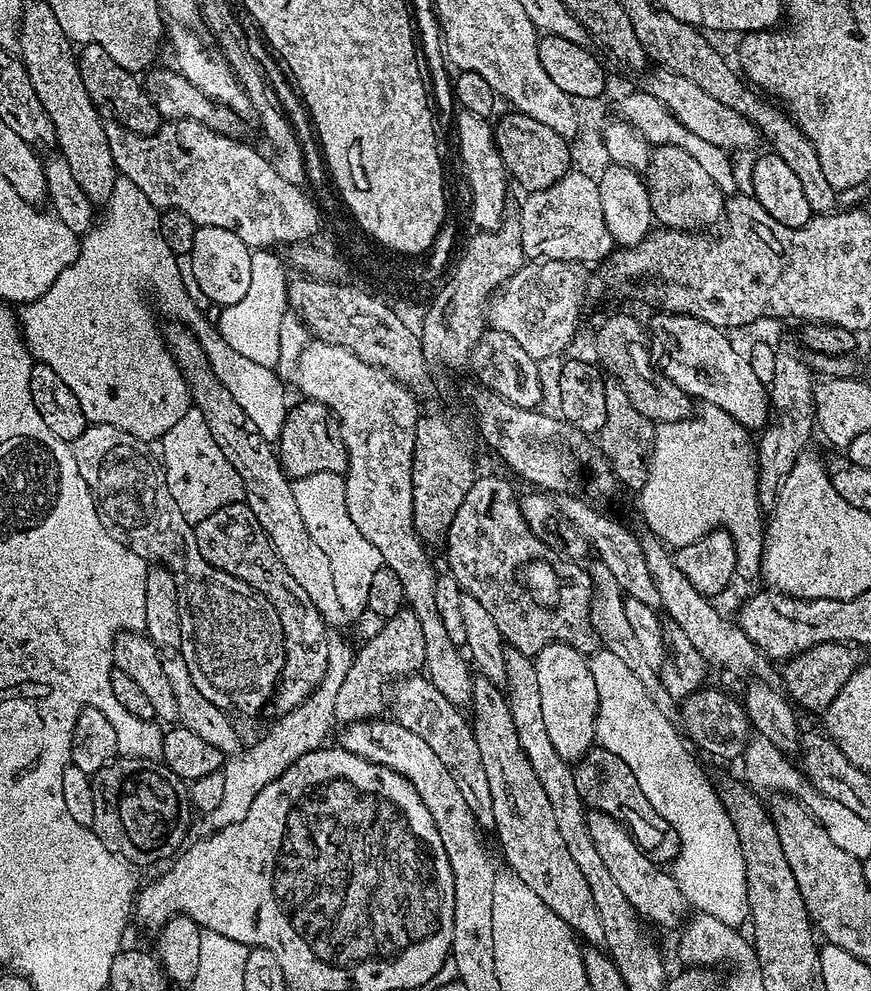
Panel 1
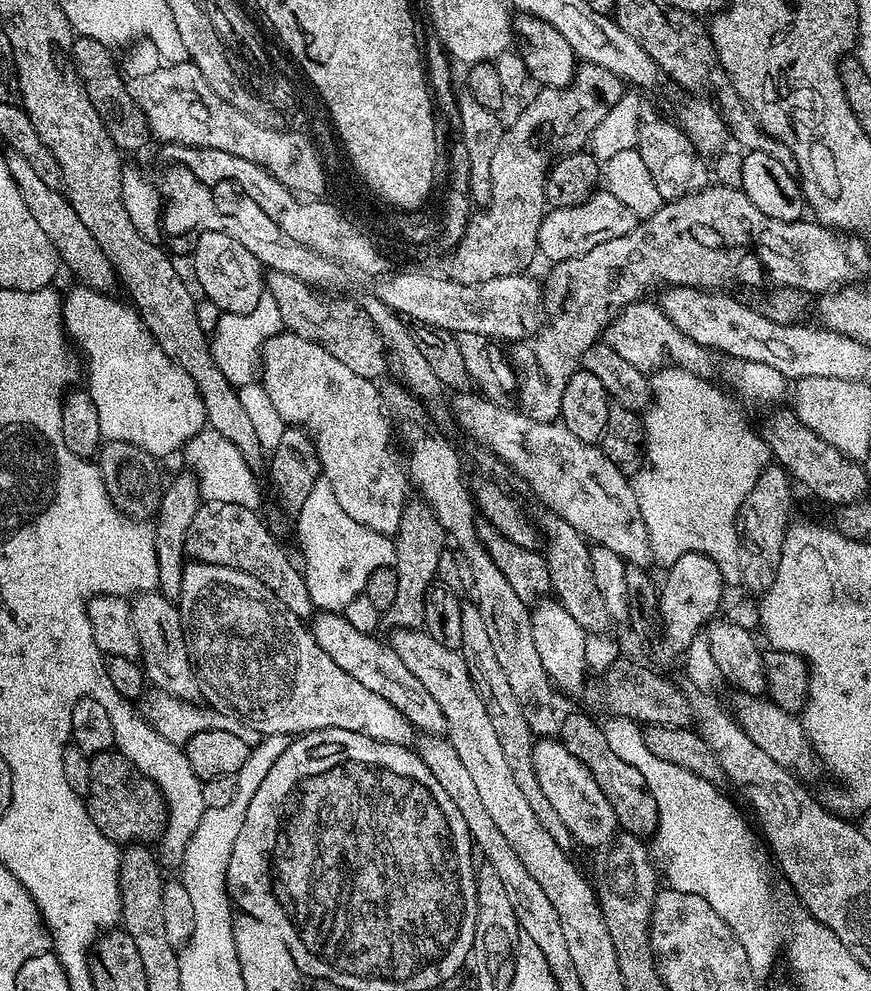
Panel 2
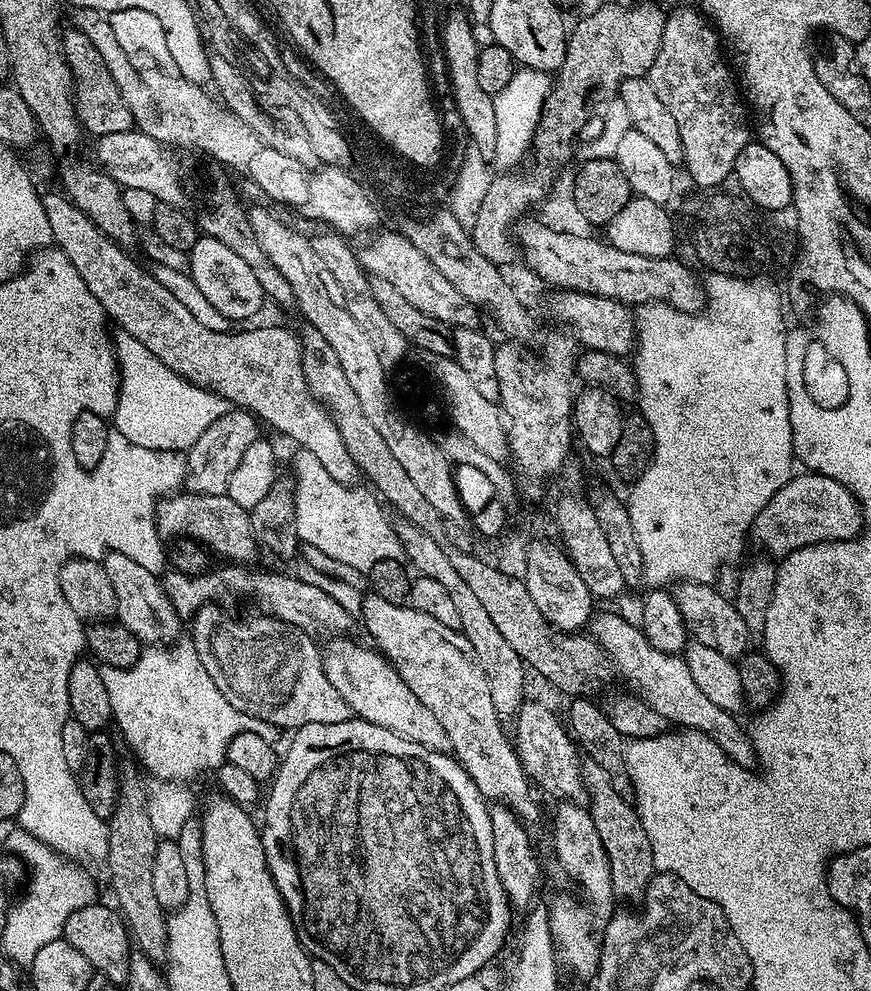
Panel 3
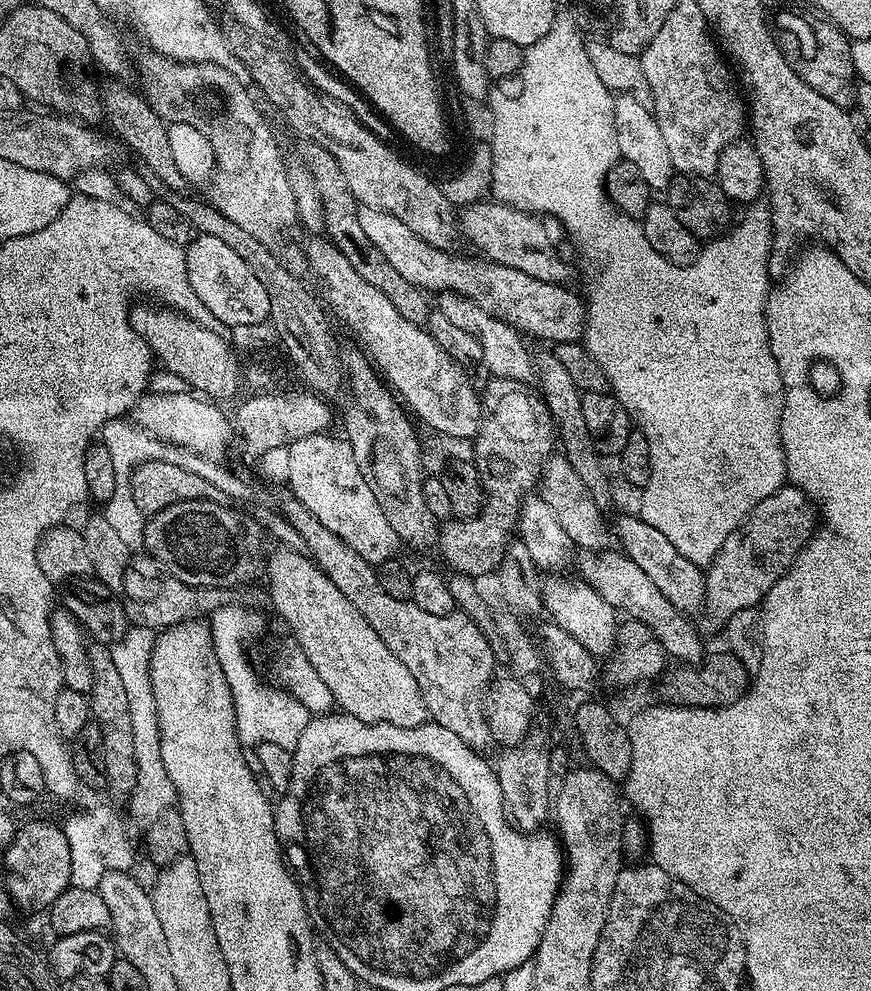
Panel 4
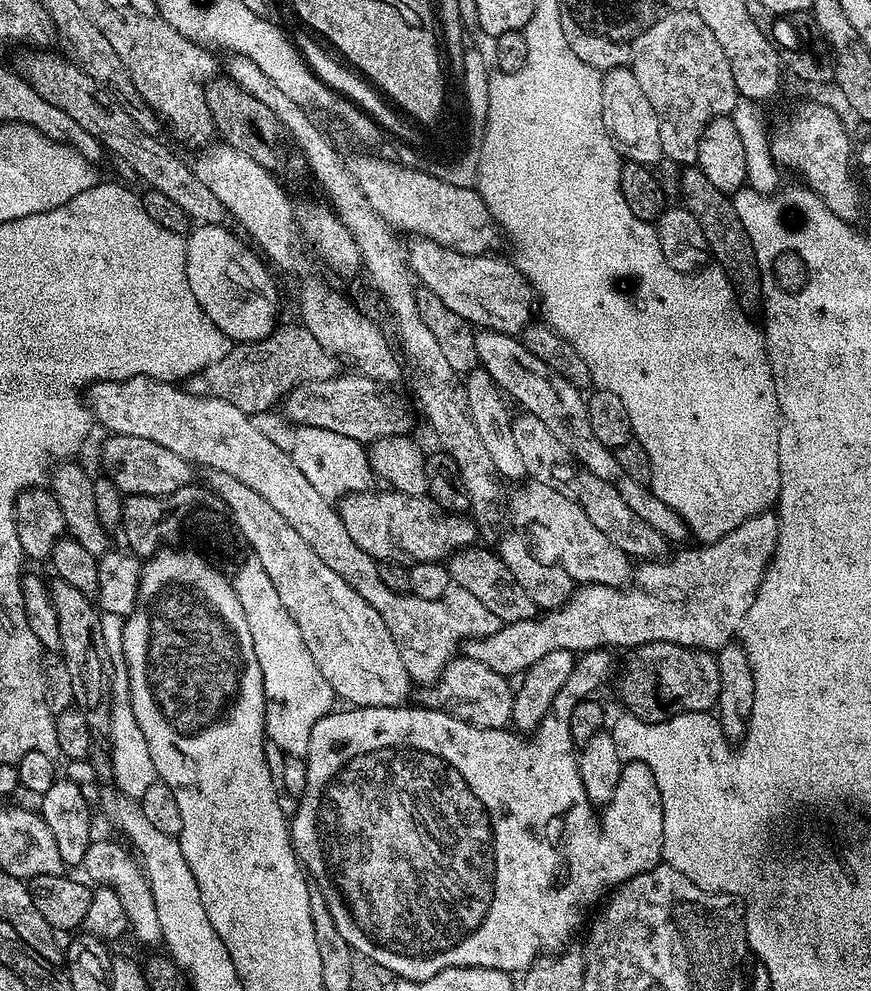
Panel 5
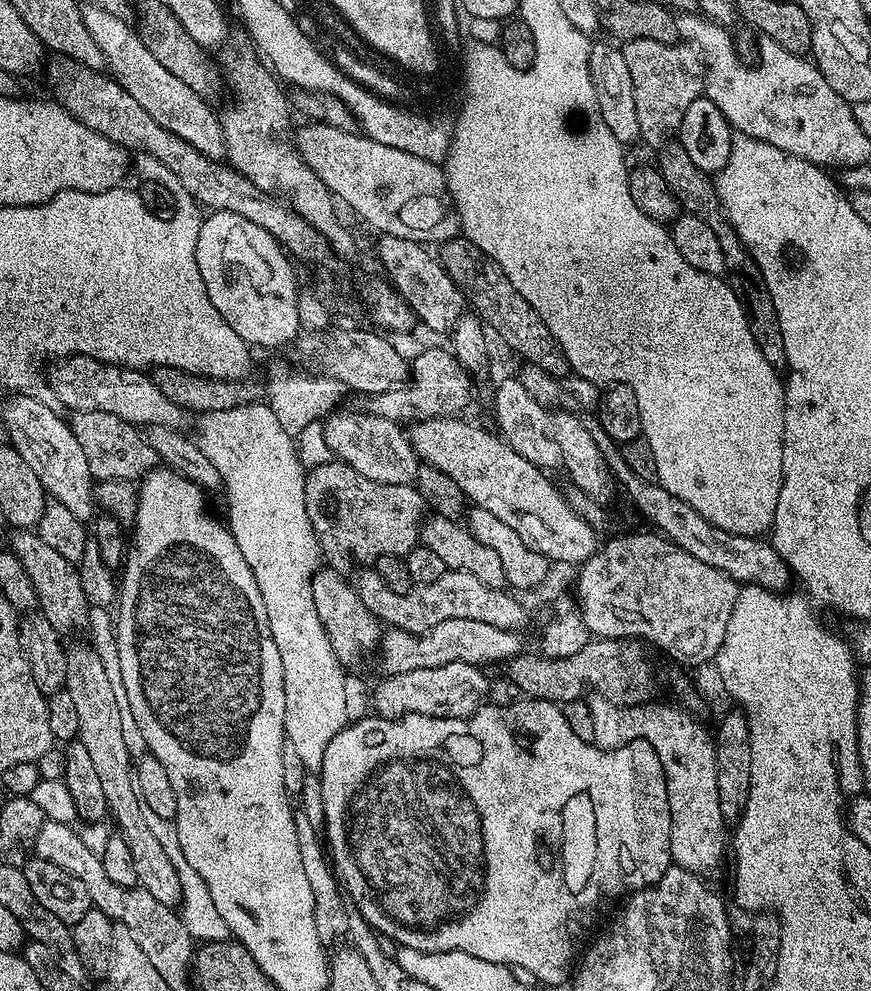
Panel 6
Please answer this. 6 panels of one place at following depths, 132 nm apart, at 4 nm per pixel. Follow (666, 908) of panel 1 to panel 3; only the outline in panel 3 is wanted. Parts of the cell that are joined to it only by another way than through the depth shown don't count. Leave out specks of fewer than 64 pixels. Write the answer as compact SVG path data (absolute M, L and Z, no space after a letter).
M528 698L516 713L515 728L514 745L517 758L520 759L529 781L533 785L541 784L542 787L548 788L550 795L557 796L557 801L583 801L585 794L580 773L581 757L578 755L577 745L566 731L561 717L559 720L546 705Z

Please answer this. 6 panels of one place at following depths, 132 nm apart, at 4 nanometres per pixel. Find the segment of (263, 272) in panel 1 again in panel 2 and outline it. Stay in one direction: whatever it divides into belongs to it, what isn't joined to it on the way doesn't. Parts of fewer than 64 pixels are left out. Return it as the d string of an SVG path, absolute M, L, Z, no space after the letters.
M265 291L260 296L254 310L248 311L244 315L233 312L221 313L218 318L214 330L211 331L209 341L214 362L233 387L239 388L242 385L253 383L259 375L260 353L264 344L284 328L274 298L268 291Z

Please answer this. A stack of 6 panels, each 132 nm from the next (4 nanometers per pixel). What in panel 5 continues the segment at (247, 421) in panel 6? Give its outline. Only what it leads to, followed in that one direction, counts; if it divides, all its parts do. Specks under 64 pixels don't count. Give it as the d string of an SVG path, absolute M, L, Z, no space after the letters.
M249 555L236 569L234 587L240 593L246 622L250 626L250 638L254 640L256 657L264 670L267 739L276 744L285 756L307 757L314 722L327 716L334 708L330 682L326 682L326 678L322 678L322 670L314 666L314 658L310 658L310 650L306 650L306 642L302 642L298 626L285 612L282 598L278 598L278 590L274 590L274 582L270 582L270 574L266 574L256 556Z

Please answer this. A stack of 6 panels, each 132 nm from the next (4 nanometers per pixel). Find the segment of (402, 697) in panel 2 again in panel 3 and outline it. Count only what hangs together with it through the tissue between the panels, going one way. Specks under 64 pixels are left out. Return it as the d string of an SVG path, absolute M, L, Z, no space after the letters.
M220 566L224 568L213 567L202 576L191 576L185 572L168 570L163 573L162 583L164 593L170 598L170 602L174 606L174 610L182 618L191 618L195 616L197 610L204 604L223 601L223 596L249 596L252 600L260 600L261 609L266 610L267 615L278 618L287 624L293 624L301 628L308 636L313 638L327 637L329 634L348 634L352 628L353 613L342 610L342 606L338 606L338 602L334 602L334 598L330 598L330 594L326 594L326 590L320 588L319 583L313 582L311 579L301 578L295 574L289 574L284 570L272 570L268 572L250 572L252 571L246 566Z

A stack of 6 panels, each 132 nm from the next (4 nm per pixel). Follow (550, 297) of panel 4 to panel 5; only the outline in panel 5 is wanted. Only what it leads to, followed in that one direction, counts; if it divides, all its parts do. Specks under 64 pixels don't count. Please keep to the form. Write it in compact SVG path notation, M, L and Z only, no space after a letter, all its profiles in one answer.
M409 239L406 244L408 256L408 268L413 277L423 287L430 289L435 296L442 298L447 308L454 310L458 318L466 323L483 330L489 328L495 332L504 332L508 336L516 336L523 333L527 324L533 323L532 308L534 312L534 293L530 282L517 270L511 259L496 256L497 254L485 254L483 256L471 256L470 254L458 254L458 250L450 250L433 240Z

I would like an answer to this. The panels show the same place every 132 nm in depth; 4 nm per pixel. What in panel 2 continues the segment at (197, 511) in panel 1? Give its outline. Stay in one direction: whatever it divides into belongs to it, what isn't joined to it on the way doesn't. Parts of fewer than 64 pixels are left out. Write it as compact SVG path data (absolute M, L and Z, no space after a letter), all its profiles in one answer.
M210 427L203 428L198 435L190 438L182 449L182 457L187 467L195 476L200 487L201 497L205 501L217 504L218 502L230 502L238 506L259 509L260 484L256 481L253 465L234 446L234 442L226 442L222 434L218 434Z

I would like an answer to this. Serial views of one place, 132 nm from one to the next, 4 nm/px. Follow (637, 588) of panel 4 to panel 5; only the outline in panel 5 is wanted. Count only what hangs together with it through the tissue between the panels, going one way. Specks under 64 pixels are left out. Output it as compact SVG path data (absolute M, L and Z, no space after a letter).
M532 482L527 486L529 488L522 489L516 497L511 497L510 520L517 524L513 524L517 529L526 530L528 543L543 564L557 564L580 586L601 584L624 588L633 579L633 561L586 518L579 499L572 497L571 500L565 491L545 484Z

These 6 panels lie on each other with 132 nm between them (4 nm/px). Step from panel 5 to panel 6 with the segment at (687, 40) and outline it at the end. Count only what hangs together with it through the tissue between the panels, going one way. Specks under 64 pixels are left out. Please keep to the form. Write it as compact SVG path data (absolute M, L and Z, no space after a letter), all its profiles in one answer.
M642 38L623 41L622 49L633 83L639 137L654 150L659 149L667 143L666 136L675 135L679 131L690 102L697 100L703 93L704 62L697 49L688 42L663 44Z

